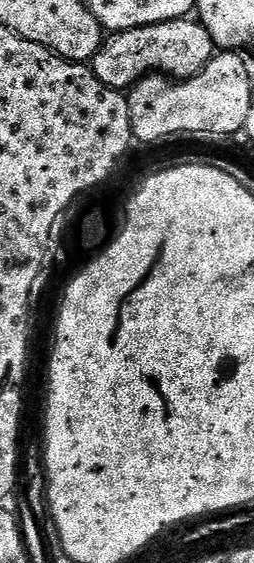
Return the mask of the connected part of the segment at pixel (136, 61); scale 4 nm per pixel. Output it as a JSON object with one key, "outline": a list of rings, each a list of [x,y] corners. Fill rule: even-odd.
{"outline":[[[187,16],[164,24],[152,24],[115,33],[114,38],[92,59],[96,77],[114,90],[129,91],[147,76],[169,76],[174,80],[197,78],[216,57],[216,47],[208,28]]]}

